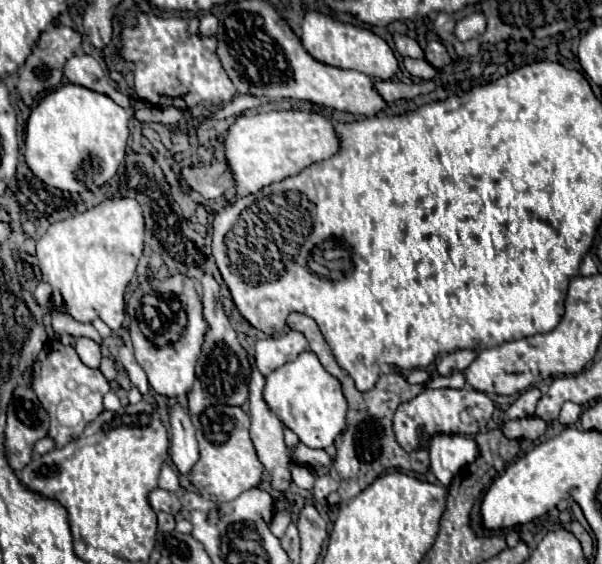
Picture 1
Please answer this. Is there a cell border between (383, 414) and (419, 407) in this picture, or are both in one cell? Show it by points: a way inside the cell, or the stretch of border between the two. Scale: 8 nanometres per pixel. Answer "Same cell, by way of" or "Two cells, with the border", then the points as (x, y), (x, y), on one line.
Two cells, with the border (417, 451), (408, 452), (402, 448), (402, 445), (399, 445), (394, 430), (394, 416), (399, 405), (417, 397), (419, 393), (424, 391), (424, 388)

